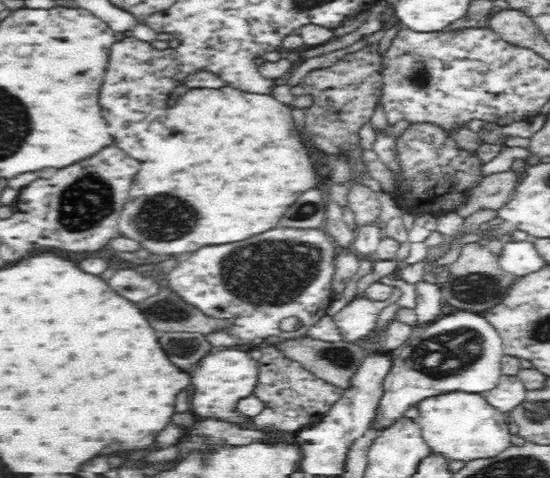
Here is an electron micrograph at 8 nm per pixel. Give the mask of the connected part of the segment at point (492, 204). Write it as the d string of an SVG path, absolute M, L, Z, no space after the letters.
M505 171L495 173L483 179L482 183L474 189L474 196L467 205L463 205L457 212L461 218L466 218L477 213L479 210L498 211L511 203L511 199L517 195L516 187L519 179L517 171Z

